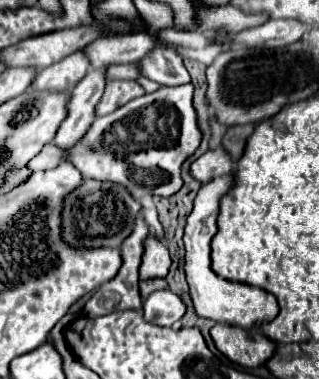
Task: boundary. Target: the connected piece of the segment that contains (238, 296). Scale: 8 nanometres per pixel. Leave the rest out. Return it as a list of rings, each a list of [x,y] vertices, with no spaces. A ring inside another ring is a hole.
[[[234,173],[214,177],[210,183],[204,183],[194,199],[194,209],[188,215],[186,223],[186,235],[184,235],[184,245],[186,245],[186,279],[190,285],[190,295],[196,307],[196,313],[206,319],[238,325],[244,329],[252,329],[258,323],[272,321],[278,315],[278,303],[276,297],[262,291],[254,289],[244,283],[232,283],[222,277],[218,277],[210,269],[210,241],[218,231],[216,219],[218,219],[218,209],[220,209],[220,199],[228,193],[228,189],[234,187]]]

